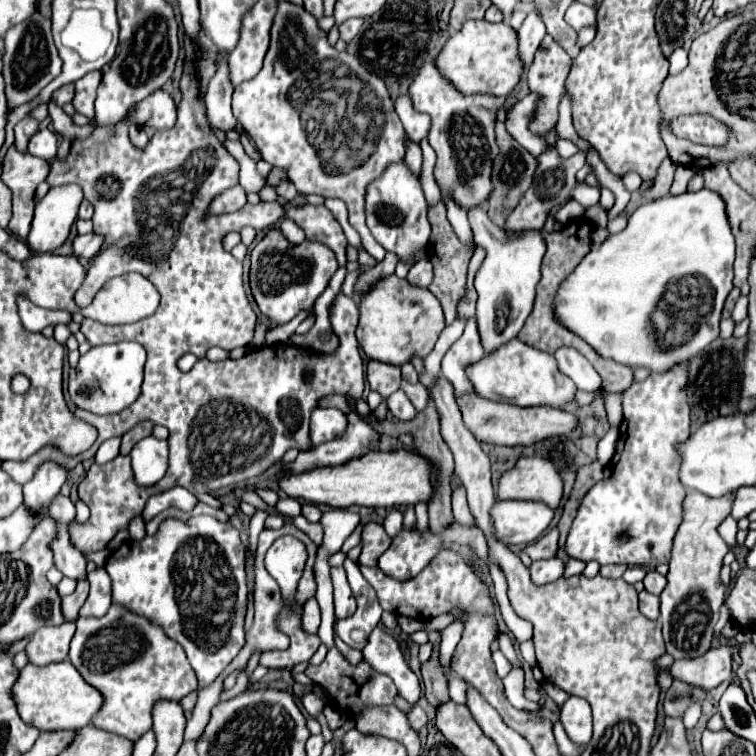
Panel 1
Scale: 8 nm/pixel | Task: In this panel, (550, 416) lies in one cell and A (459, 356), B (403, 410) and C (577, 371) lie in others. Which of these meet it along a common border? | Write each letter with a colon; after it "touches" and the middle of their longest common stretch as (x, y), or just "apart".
A: touches (464, 392)
B: apart
C: apart

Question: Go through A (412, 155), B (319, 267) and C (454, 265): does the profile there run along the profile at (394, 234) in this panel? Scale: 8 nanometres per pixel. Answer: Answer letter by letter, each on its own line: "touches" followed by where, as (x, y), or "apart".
A: touches (410, 168)
B: apart
C: touches (430, 227)

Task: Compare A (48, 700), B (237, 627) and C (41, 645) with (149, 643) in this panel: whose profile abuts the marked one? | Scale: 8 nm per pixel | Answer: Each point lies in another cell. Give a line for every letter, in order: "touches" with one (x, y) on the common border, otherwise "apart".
A: touches (89, 684)
B: touches (164, 633)
C: touches (71, 639)

